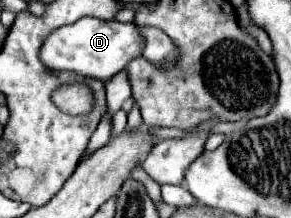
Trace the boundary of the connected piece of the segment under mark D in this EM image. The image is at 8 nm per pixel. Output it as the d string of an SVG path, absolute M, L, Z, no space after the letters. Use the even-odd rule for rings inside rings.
M81 18L75 24L67 24L53 30L45 38L39 50L39 60L49 70L77 72L81 76L105 82L141 54L141 44L143 44L143 38L139 34L139 28L133 22L123 24L117 20L105 22L97 18Z

